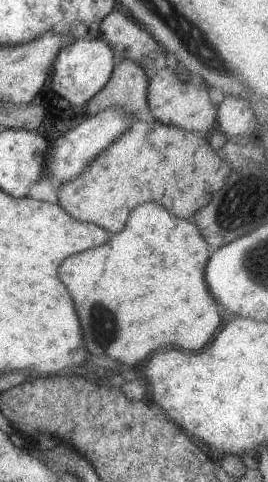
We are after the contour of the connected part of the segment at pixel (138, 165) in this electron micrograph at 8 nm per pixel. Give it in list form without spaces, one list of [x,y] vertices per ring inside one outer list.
[[[153,119],[133,121],[121,135],[101,150],[88,163],[81,175],[57,187],[57,201],[61,209],[73,219],[98,225],[111,233],[123,229],[129,211],[143,201],[153,201],[167,209],[175,217],[187,219],[199,207],[203,207],[211,196],[224,184],[223,162],[205,142],[205,136],[168,126]]]

